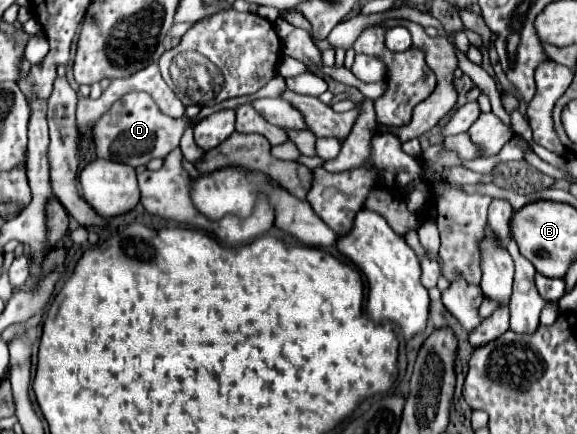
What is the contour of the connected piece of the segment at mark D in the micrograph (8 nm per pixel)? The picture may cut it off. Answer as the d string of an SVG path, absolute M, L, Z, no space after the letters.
M127 93L95 125L97 157L141 167L155 157L165 159L175 147L179 147L185 129L193 125L195 123L189 117L171 119L163 115L147 93Z

